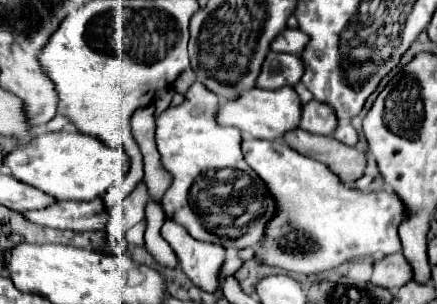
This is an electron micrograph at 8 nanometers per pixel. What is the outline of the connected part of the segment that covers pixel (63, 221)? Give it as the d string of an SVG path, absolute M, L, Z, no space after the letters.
M101 199L57 201L45 209L23 211L21 215L31 223L69 231L97 231L107 221L107 213Z

